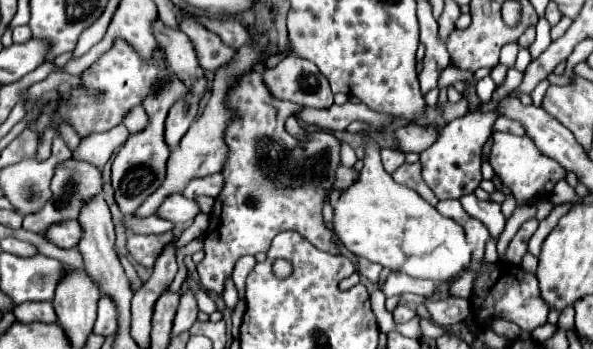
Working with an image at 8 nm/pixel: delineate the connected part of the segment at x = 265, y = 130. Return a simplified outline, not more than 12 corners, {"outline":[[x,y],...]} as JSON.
{"outline":[[255,70],[225,106],[229,148],[197,264],[223,294],[235,262],[295,230],[341,254],[321,214],[341,142],[285,130],[299,106]]}

